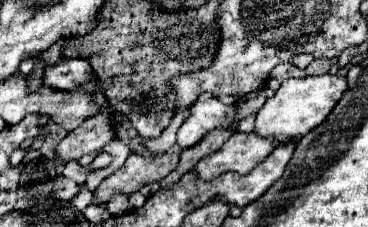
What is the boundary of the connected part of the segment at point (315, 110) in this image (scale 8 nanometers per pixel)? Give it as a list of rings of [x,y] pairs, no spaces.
[[[332,74],[284,80],[280,90],[272,98],[268,98],[266,104],[260,108],[254,130],[264,138],[278,138],[280,134],[284,134],[298,140],[324,122],[324,118],[332,112],[332,106],[336,106],[336,100],[340,100],[340,94],[346,88],[348,80],[344,76],[332,76]]]

